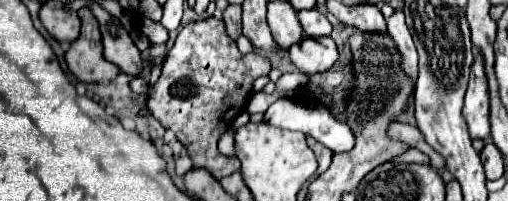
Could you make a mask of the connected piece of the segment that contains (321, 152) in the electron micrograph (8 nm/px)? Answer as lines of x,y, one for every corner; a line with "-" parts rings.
308,137
308,147
316,153
316,157
320,159
320,171
316,171
314,173
314,179
320,175
320,173
324,173
328,167
330,167
330,161
332,161
332,151
328,149
328,147
324,147
322,143
318,143
316,139
312,139
312,137

